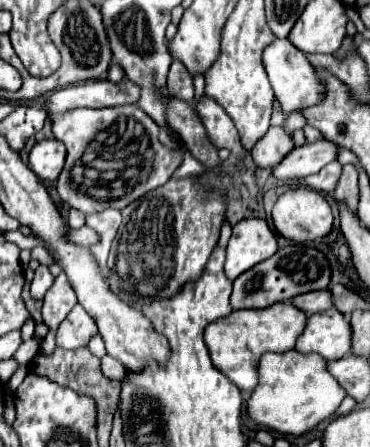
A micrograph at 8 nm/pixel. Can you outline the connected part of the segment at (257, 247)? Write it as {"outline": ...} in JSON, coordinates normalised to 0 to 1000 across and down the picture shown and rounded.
{"outline":[[[662,488],[641,497],[614,546],[608,617],[635,626],[662,604],[732,577],[749,555],[749,532],[716,492]]]}

